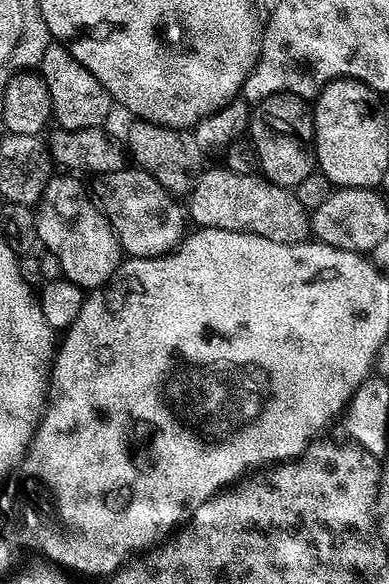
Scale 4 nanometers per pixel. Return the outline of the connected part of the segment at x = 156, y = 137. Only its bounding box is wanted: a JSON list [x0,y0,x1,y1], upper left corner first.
[124,119,204,198]

